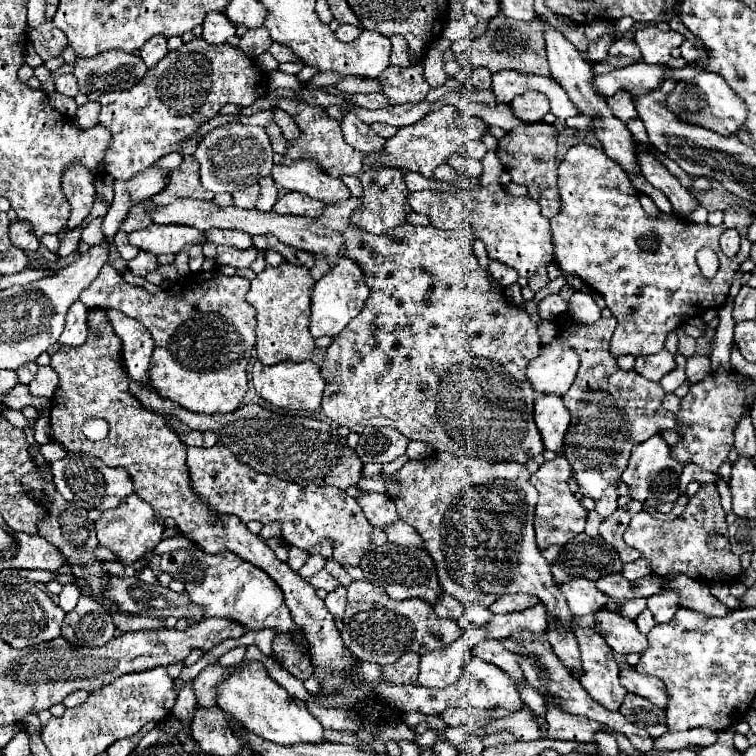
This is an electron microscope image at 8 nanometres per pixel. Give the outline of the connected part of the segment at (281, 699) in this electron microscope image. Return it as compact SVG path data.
M261 661L247 665L237 665L237 671L225 679L217 689L217 705L235 721L239 721L247 731L259 735L261 739L295 745L295 743L323 743L325 727L315 715L311 715L305 701L289 695L277 681L273 681Z

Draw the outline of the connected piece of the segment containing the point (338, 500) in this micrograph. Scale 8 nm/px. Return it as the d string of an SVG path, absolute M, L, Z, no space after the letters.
M221 443L213 445L211 449L187 447L187 467L193 493L197 499L207 503L215 515L233 514L245 524L259 521L269 525L277 521L281 523L281 537L285 543L305 551L317 547L323 539L329 539L333 543L333 559L343 567L357 567L359 559L367 555L367 551L387 543L385 531L379 531L367 523L357 499L337 487L303 487L275 479L271 475L263 475L247 467L247 463L235 459L229 447L223 447Z

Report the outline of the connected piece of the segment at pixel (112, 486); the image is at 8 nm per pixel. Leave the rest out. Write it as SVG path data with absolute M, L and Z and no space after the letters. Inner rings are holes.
M67 453L61 461L51 463L51 471L53 471L55 489L63 495L63 499L87 511L89 509L99 509L99 511L113 509L119 505L123 497L133 493L133 481L125 469L107 467L101 459L87 455L87 453Z

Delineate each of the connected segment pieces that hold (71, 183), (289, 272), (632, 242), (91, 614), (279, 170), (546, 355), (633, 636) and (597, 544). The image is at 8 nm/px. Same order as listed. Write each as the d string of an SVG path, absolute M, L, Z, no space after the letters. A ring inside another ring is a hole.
M69 167L63 175L63 193L71 203L71 217L67 229L77 227L93 207L95 201L95 177L83 167Z
M283 261L279 267L267 265L253 281L247 293L247 301L257 309L257 359L263 365L275 365L281 361L307 361L313 357L313 337L309 333L309 287L313 277L307 267Z
M587 143L573 145L563 161L559 163L559 195L561 195L561 213L551 219L551 233L553 233L553 247L555 247L555 263L563 273L571 273L581 277L589 287L593 287L599 295L603 295L607 307L611 309L613 317L617 317L619 325L611 337L609 351L613 355L651 355L659 353L665 347L665 339L671 331L679 325L687 323L693 317L701 317L707 309L723 307L729 287L733 281L733 273L739 265L749 259L751 241L747 237L747 229L755 219L745 205L735 205L725 211L725 221L721 227L713 227L709 223L695 225L681 217L673 215L673 227L663 227L663 219L649 219L639 203L639 193L631 185L627 173L607 157L601 147L593 147ZM723 229L737 229L741 235L741 249L735 259L723 255L719 247L719 237ZM711 247L719 255L719 271L713 279L703 277L695 255L699 249Z
M79 597L79 603L63 619L63 637L77 647L103 647L115 633L115 625L107 609L89 599Z
M307 159L291 163L291 167L275 165L273 179L285 189L307 193L323 203L347 199L351 195L341 179L335 179L325 171L319 171L319 167L315 167L315 163L307 163Z
M557 335L551 343L541 345L539 357L535 357L527 367L527 377L533 383L535 393L563 395L575 381L579 365L581 361L575 349Z
M607 609L595 613L597 629L603 631L607 645L615 653L641 653L647 649L647 637L635 627L631 619L625 619L621 613L611 613Z
M583 533L563 547L559 559L551 565L551 571L555 583L561 585L563 581L577 577L597 581L607 573L621 571L621 567L623 563L615 549L611 549L605 541L597 541Z

